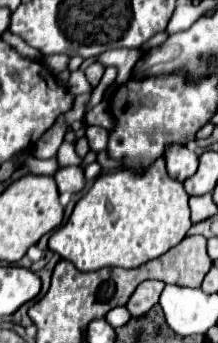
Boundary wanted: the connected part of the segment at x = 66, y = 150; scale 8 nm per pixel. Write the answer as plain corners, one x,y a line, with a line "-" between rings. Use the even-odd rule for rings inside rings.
76,140
74,142
64,142
58,150
58,164
62,166
80,166
82,158
76,154

